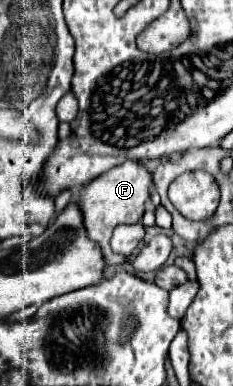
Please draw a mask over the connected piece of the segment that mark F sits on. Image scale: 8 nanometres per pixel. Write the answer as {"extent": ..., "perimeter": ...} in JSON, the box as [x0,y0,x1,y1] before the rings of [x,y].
{"extent":[78,161,154,265],"perimeter":[[[126,161],[118,167],[102,173],[94,181],[90,181],[90,185],[80,189],[78,203],[80,203],[82,213],[84,213],[86,231],[88,231],[90,239],[96,241],[102,247],[102,251],[106,255],[106,261],[110,265],[120,265],[120,263],[128,261],[122,255],[114,255],[112,249],[110,249],[110,237],[112,237],[114,227],[120,225],[120,223],[138,223],[142,219],[142,215],[146,211],[146,203],[150,201],[152,185],[154,185],[152,173],[142,163]]]}

